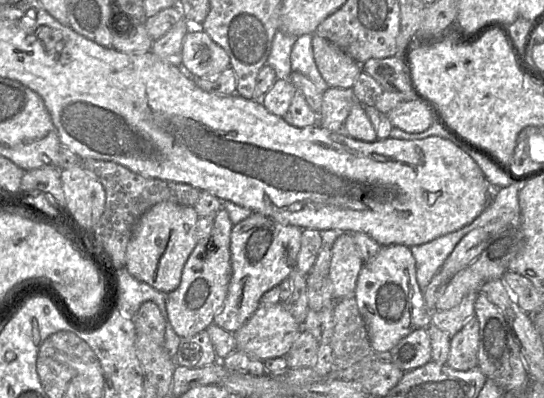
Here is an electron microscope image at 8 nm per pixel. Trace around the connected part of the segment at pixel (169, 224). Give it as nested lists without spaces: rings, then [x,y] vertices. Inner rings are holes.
[[[160,202],[149,208],[137,222],[126,251],[126,269],[141,282],[170,293],[181,281],[183,267],[195,248],[196,223],[199,219],[193,206]]]

